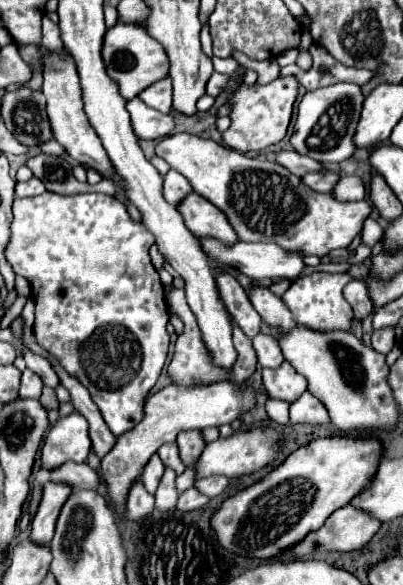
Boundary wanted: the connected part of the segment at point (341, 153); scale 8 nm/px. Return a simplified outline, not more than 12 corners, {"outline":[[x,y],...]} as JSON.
{"outline":[[355,83],[305,93],[293,149],[325,165],[355,151]]}

